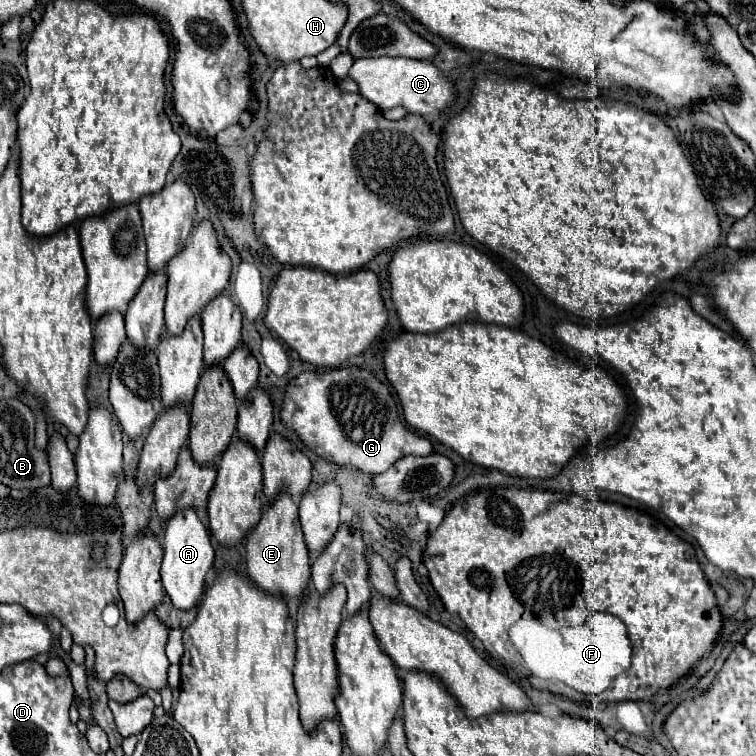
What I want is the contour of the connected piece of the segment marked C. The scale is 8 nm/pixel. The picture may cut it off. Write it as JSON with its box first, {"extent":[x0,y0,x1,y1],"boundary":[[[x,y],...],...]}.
{"extent":[349,57,455,115],"boundary":[[[381,57],[381,59],[357,59],[349,69],[349,77],[359,85],[359,93],[377,105],[381,111],[403,107],[413,115],[437,115],[449,107],[455,99],[453,85],[443,79],[431,61],[417,61],[405,57]]]}

